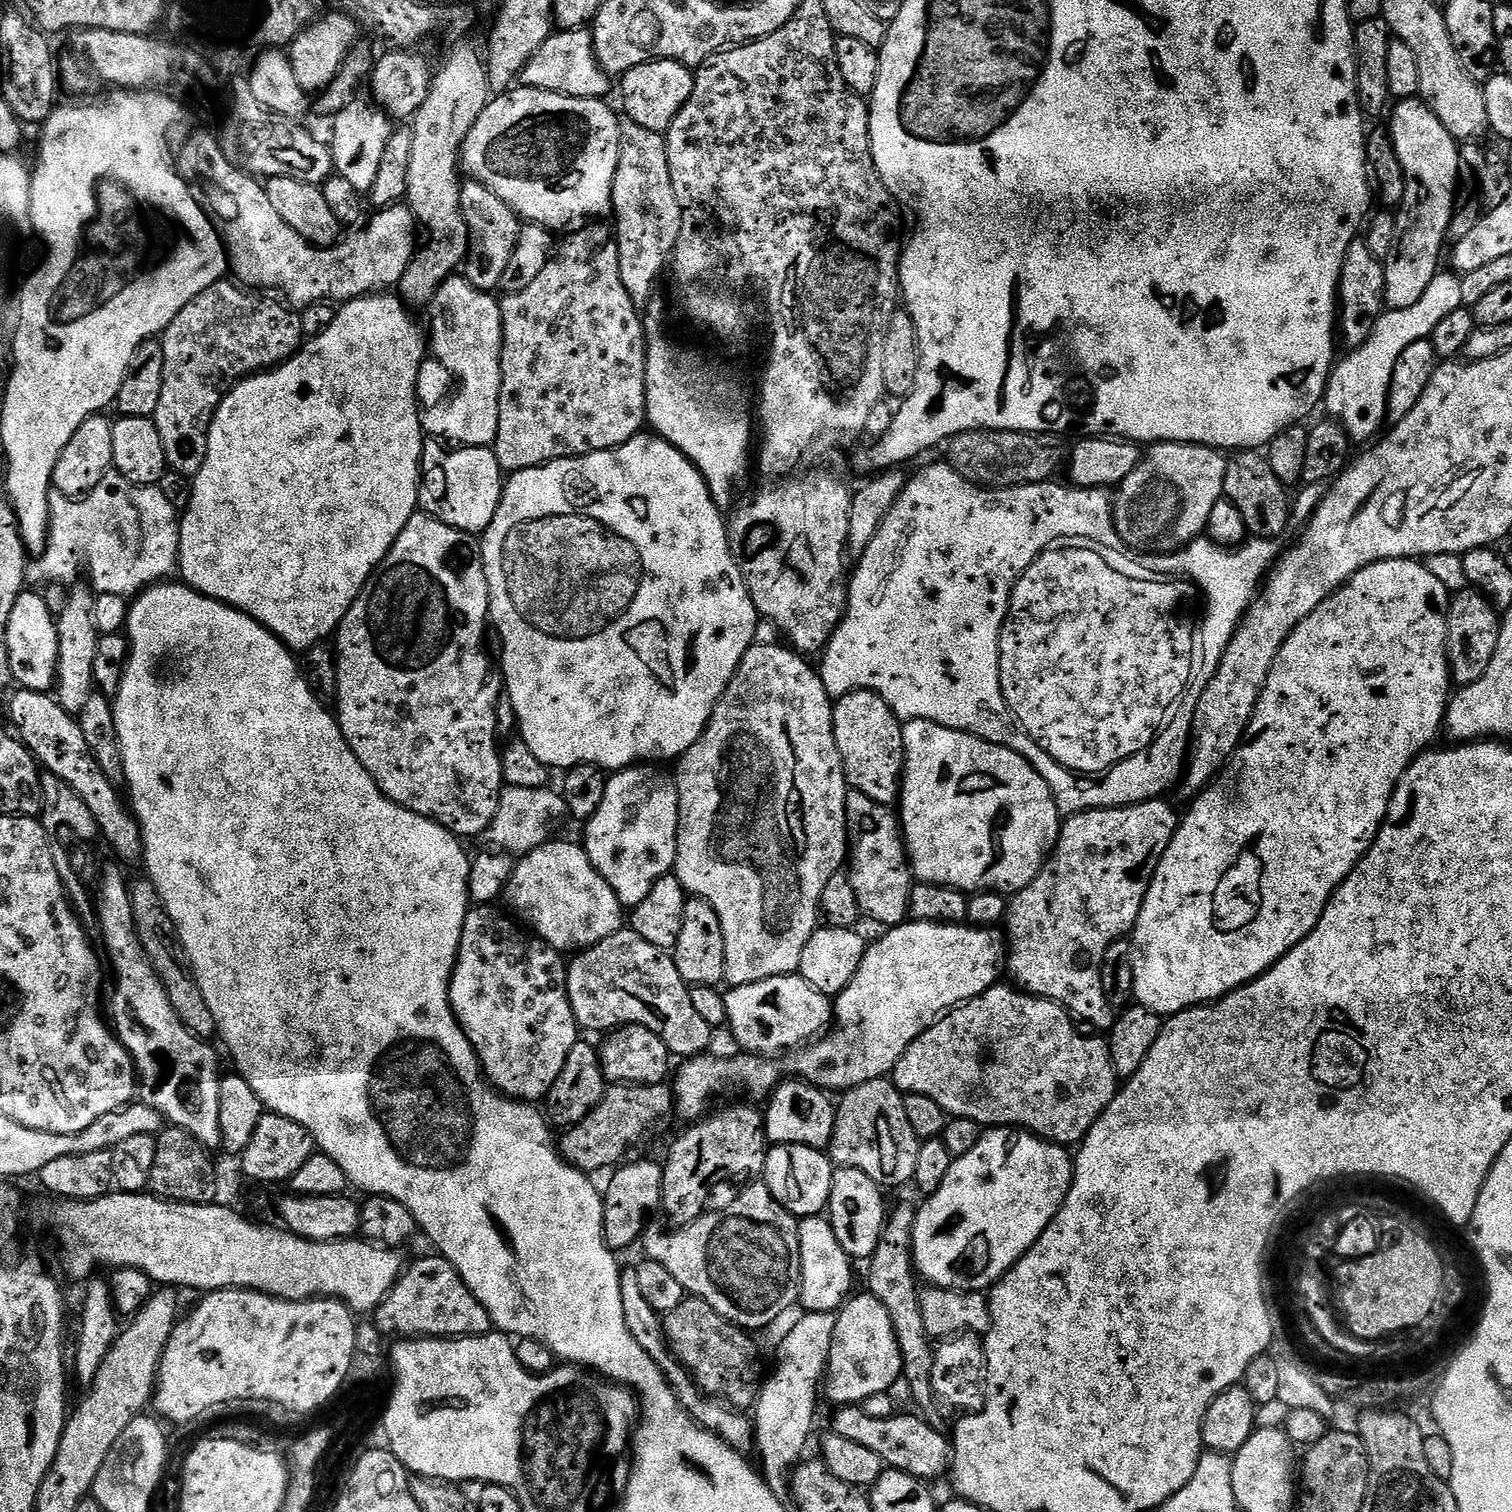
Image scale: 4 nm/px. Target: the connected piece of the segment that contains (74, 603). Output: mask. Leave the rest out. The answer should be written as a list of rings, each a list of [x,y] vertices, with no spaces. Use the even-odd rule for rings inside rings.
[[[80,582],[69,591],[66,610],[56,617],[58,634],[58,662],[56,663],[56,701],[67,712],[78,714],[86,700],[94,693],[94,654],[98,654],[101,634],[97,631],[95,620],[96,596],[87,583]]]

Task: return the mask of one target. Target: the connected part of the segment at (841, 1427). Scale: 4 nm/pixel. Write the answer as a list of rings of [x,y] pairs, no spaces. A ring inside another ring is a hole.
[[[840,1406],[835,1409],[836,1421],[830,1424],[831,1431],[837,1432],[849,1442],[859,1442],[873,1454],[878,1454],[888,1468],[902,1470],[914,1478],[933,1482],[950,1468],[952,1446],[947,1435],[944,1436],[923,1415],[897,1414],[890,1418],[870,1418],[862,1406]]]

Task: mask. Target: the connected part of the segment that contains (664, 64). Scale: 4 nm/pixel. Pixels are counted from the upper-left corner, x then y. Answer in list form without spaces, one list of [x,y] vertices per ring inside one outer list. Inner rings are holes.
[[[651,60],[624,73],[619,84],[620,96],[624,99],[623,115],[646,130],[664,134],[694,90],[694,72],[689,65],[676,60]]]

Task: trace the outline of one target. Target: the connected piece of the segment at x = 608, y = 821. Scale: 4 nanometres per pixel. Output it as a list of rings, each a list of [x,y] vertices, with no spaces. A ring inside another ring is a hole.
[[[633,766],[613,771],[602,806],[583,825],[582,846],[590,862],[626,910],[636,908],[650,894],[650,886],[676,867],[680,799],[675,779],[656,768]]]

